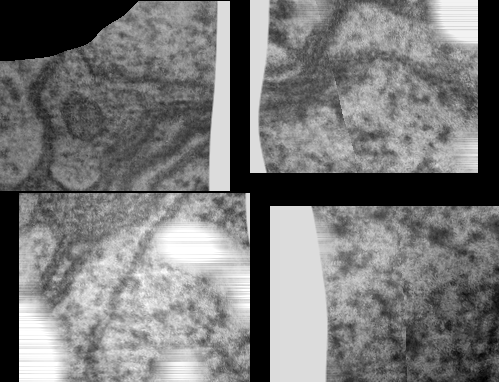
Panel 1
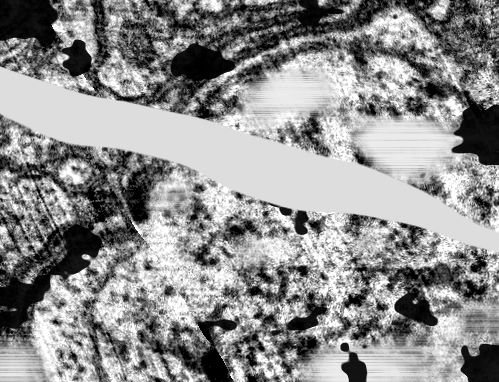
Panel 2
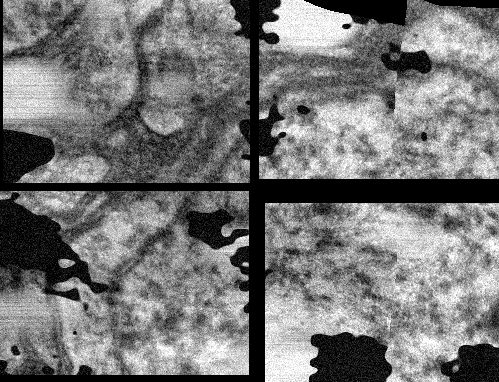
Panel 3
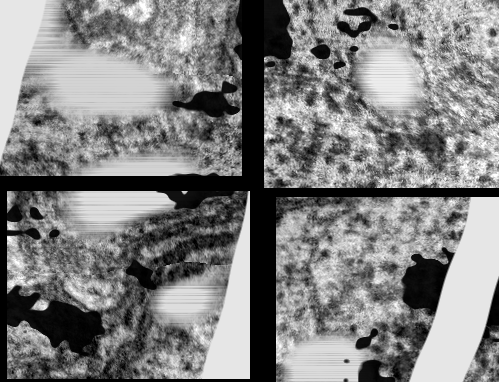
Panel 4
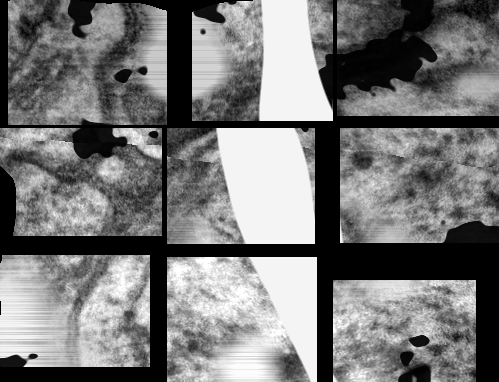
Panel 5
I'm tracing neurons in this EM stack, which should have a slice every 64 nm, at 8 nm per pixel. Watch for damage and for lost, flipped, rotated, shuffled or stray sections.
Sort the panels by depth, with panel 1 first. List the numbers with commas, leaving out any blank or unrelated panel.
1, 3, 5, 2, 4

